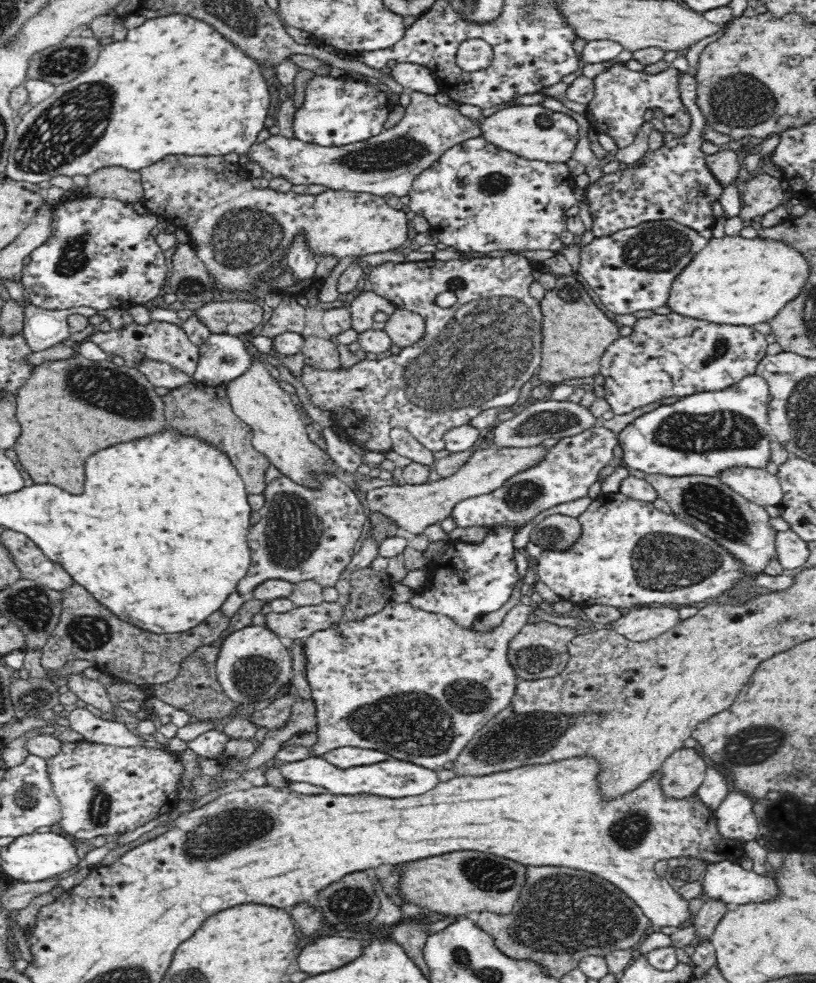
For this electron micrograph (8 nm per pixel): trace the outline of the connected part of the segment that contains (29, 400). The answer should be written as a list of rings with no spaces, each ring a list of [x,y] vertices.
[[[82,355],[76,356],[76,358],[70,358],[70,360],[48,360],[36,366],[33,372],[33,377],[30,378],[20,390],[18,394],[20,398],[16,398],[16,414],[18,414],[18,420],[22,424],[22,438],[20,442],[14,446],[18,456],[20,456],[20,462],[22,466],[28,470],[28,474],[32,476],[32,480],[36,483],[53,483],[56,487],[62,486],[64,490],[70,490],[70,494],[82,494],[84,490],[84,484],[86,484],[86,458],[90,458],[92,454],[96,454],[98,450],[104,450],[104,448],[110,448],[114,444],[122,444],[122,442],[134,442],[134,440],[140,440],[140,438],[146,438],[146,436],[152,436],[152,434],[160,434],[166,430],[166,426],[169,426],[166,422],[166,403],[162,396],[156,392],[156,386],[154,386],[137,368],[126,365],[126,362],[122,366],[117,366],[111,359],[106,359],[100,362],[92,362]]]

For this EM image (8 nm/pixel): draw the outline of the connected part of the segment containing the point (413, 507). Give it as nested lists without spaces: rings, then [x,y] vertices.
[[[533,446],[524,448],[482,448],[472,453],[468,462],[461,466],[448,478],[429,480],[425,484],[402,483],[399,486],[383,486],[365,493],[361,498],[367,512],[380,511],[394,519],[400,527],[414,533],[422,534],[430,524],[440,523],[450,516],[453,506],[465,498],[482,497],[501,488],[510,478],[525,470],[538,466],[550,451],[548,446]]]

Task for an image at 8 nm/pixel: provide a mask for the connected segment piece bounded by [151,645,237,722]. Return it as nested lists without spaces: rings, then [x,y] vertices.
[[[204,646],[195,650],[184,662],[182,672],[171,682],[151,686],[152,696],[162,700],[179,710],[188,712],[197,721],[213,721],[223,719],[237,708],[237,703],[226,695],[224,687],[219,684],[216,674],[216,662],[219,646]]]

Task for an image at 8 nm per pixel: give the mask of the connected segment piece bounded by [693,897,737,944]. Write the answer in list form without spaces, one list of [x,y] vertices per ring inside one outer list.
[[[714,897],[704,898],[704,904],[702,904],[696,920],[694,920],[693,926],[696,929],[698,940],[697,944],[702,944],[704,940],[711,940],[712,934],[718,923],[730,910],[737,908],[737,905],[724,902]]]

